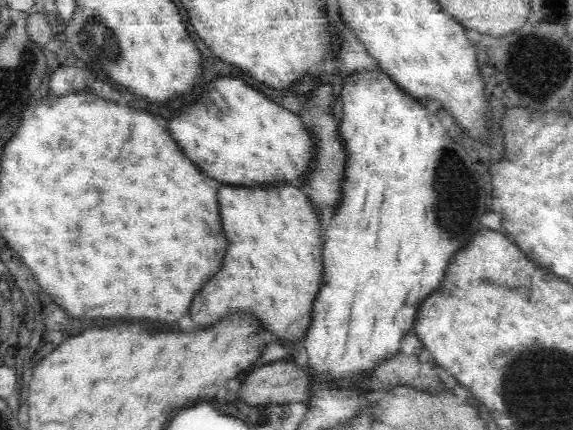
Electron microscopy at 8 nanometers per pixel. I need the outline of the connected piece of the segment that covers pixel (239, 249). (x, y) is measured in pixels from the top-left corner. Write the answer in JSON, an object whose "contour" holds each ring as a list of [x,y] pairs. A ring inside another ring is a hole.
{"contour":[[[298,182],[292,185],[280,185],[274,189],[235,189],[231,185],[220,185],[218,203],[222,227],[228,239],[228,253],[222,263],[222,269],[202,287],[202,291],[194,297],[190,307],[190,317],[196,325],[212,323],[212,319],[220,319],[224,311],[256,311],[260,315],[268,333],[274,333],[280,341],[290,341],[296,345],[301,343],[312,321],[313,301],[321,286],[323,272],[323,241],[324,236],[315,211],[308,207],[308,198],[298,189]]]}

